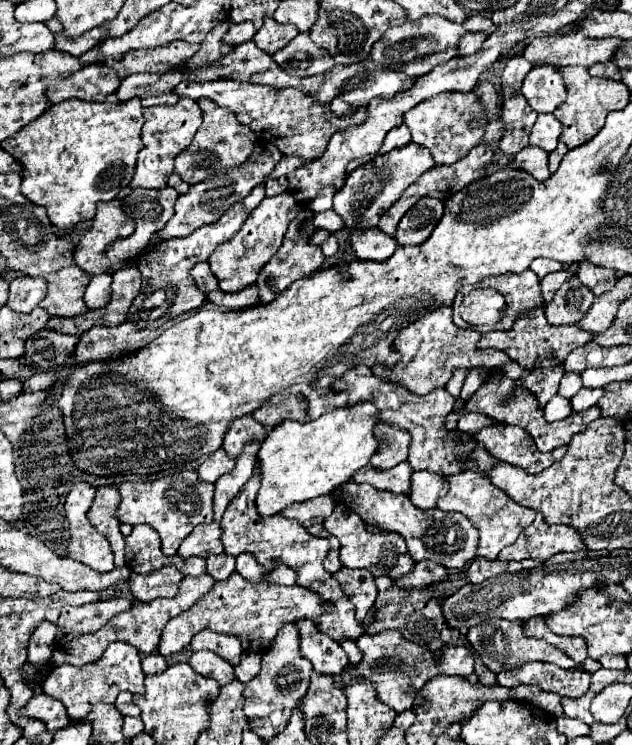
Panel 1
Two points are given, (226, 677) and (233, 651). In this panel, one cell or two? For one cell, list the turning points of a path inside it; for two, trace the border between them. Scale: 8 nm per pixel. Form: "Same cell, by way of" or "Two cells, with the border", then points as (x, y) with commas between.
Two cells, with the border (194, 652), (203, 650), (214, 651), (222, 659), (235, 666)

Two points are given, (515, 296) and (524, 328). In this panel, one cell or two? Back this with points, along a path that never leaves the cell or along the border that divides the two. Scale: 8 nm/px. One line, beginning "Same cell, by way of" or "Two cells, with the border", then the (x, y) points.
Two cells, with the border (490, 331), (511, 331), (514, 328), (514, 323), (519, 318), (524, 317), (525, 312), (533, 311), (537, 308), (543, 308)

